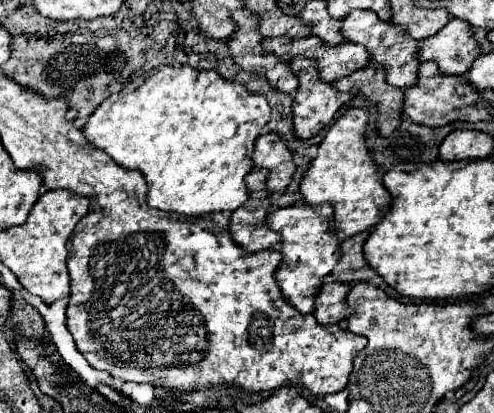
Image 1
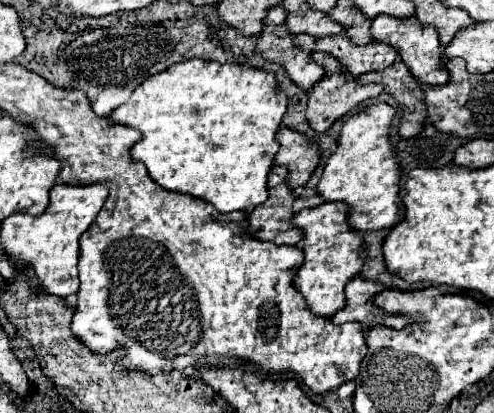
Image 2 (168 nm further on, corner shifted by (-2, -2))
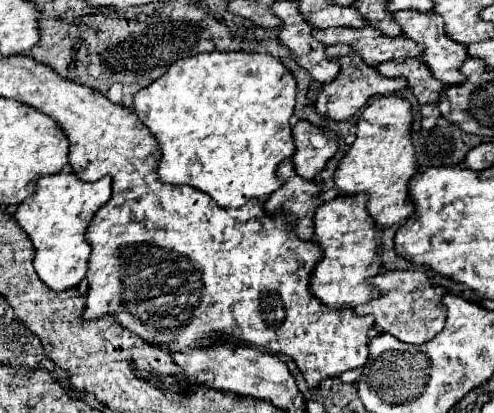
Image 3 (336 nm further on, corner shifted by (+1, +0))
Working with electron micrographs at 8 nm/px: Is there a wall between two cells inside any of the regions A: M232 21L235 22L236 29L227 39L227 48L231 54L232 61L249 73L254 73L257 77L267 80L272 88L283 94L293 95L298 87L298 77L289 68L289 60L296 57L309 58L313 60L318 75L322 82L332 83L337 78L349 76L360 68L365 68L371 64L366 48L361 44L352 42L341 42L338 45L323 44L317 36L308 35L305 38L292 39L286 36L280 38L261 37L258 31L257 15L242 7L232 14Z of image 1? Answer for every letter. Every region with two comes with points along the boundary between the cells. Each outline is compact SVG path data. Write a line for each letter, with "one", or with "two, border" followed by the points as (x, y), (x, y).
A: two, border (262, 38), (260, 46), (266, 52), (274, 53), (288, 62)

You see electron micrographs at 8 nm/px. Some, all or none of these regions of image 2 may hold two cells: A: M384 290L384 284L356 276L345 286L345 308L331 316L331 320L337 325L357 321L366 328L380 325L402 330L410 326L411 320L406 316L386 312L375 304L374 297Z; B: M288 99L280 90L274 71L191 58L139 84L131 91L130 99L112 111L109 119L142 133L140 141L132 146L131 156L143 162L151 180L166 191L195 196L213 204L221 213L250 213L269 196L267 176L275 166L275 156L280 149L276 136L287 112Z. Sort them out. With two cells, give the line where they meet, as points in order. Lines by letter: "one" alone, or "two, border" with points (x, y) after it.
A: one
B: one

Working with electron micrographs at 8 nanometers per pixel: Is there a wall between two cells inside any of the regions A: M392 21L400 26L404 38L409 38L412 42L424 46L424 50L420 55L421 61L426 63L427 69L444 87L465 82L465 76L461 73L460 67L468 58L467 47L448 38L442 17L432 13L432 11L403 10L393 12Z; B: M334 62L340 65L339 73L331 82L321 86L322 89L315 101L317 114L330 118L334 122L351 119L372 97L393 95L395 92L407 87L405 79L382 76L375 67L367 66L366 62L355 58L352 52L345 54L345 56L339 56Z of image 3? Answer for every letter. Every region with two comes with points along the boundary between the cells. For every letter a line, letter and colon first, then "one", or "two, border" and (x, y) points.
A: one
B: one

